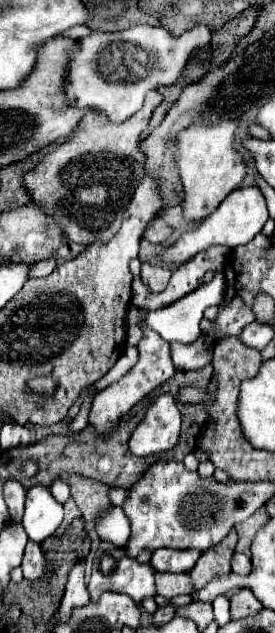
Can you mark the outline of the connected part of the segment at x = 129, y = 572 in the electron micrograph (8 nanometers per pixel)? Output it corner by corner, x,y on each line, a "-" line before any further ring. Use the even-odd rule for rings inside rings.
120,555
110,575
104,575
100,571
100,565
92,569
88,593
92,601
98,601
102,593
116,591
130,595
136,603
140,603
146,597
154,597
154,575
156,573
148,563
138,563
136,559
126,559
124,555

